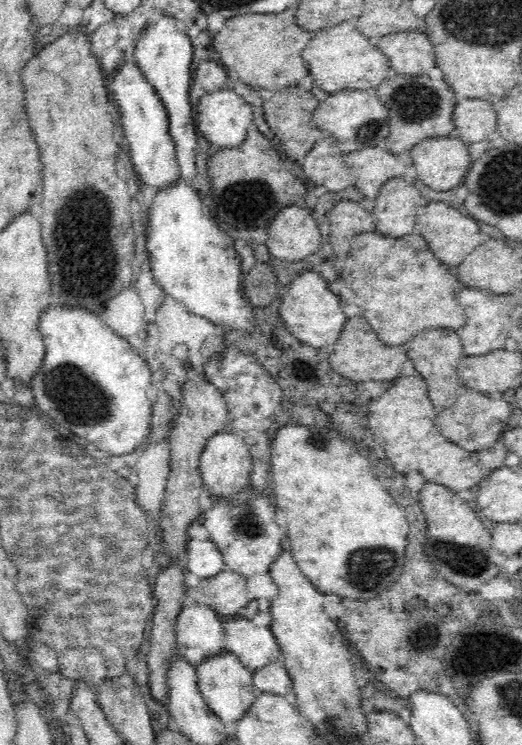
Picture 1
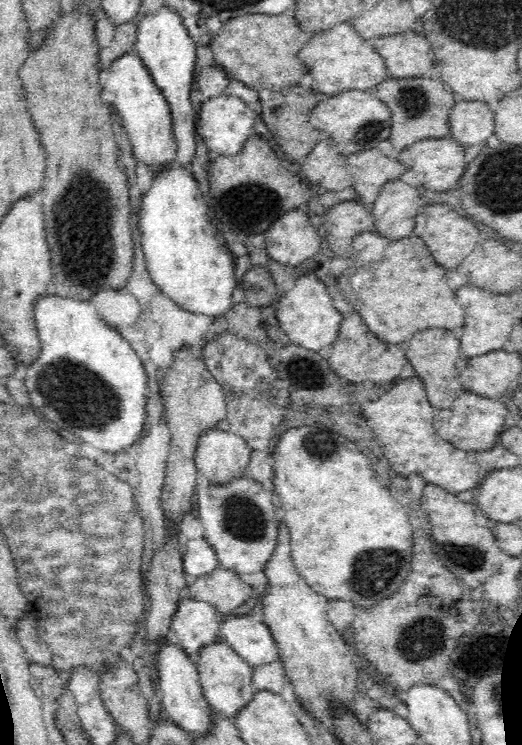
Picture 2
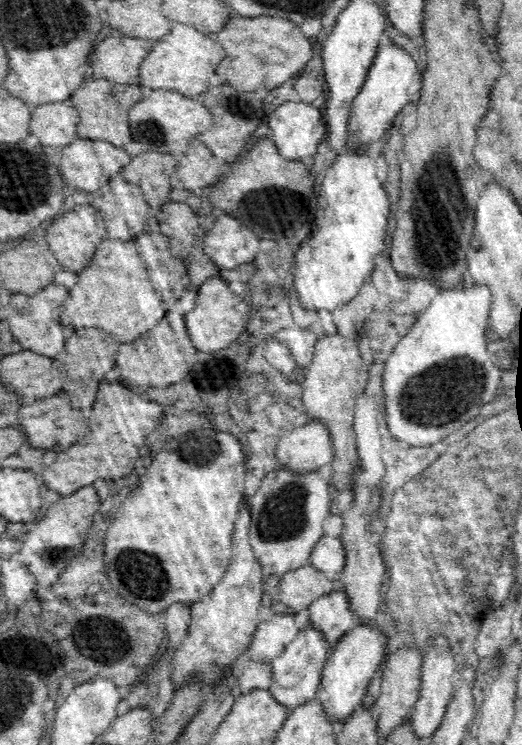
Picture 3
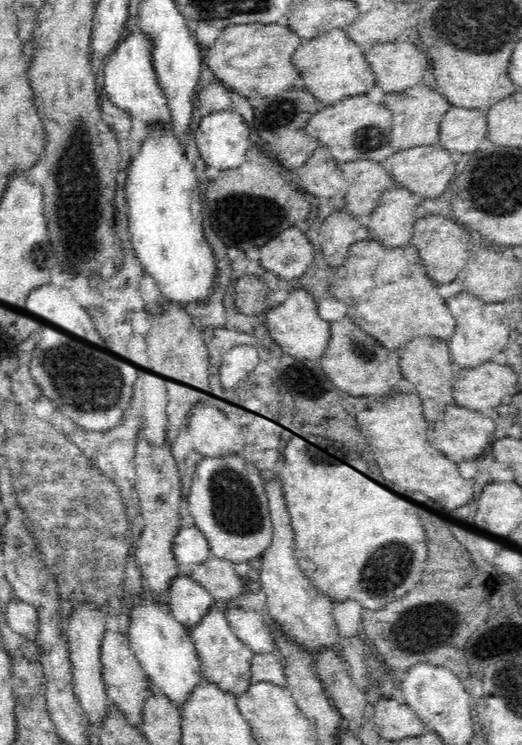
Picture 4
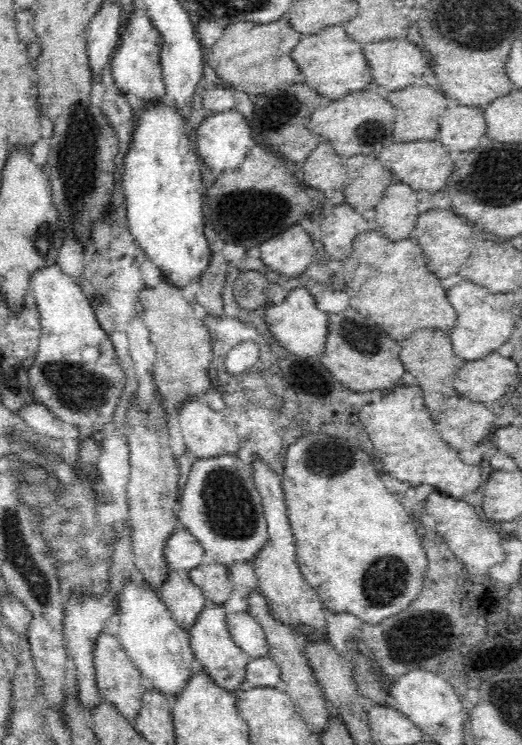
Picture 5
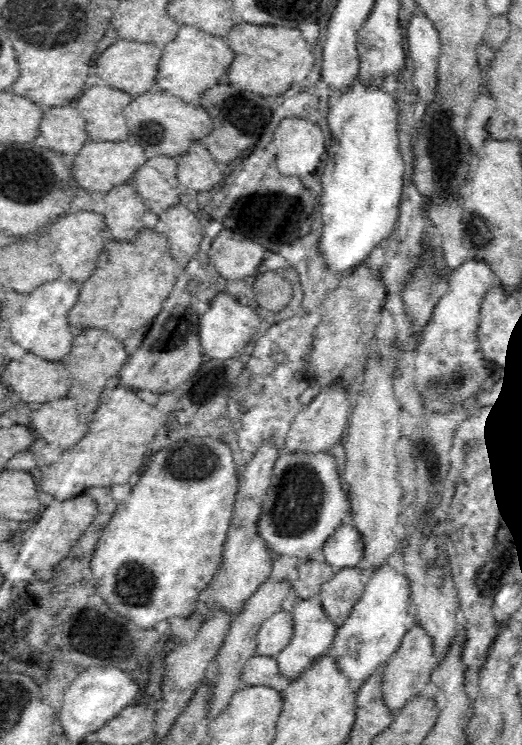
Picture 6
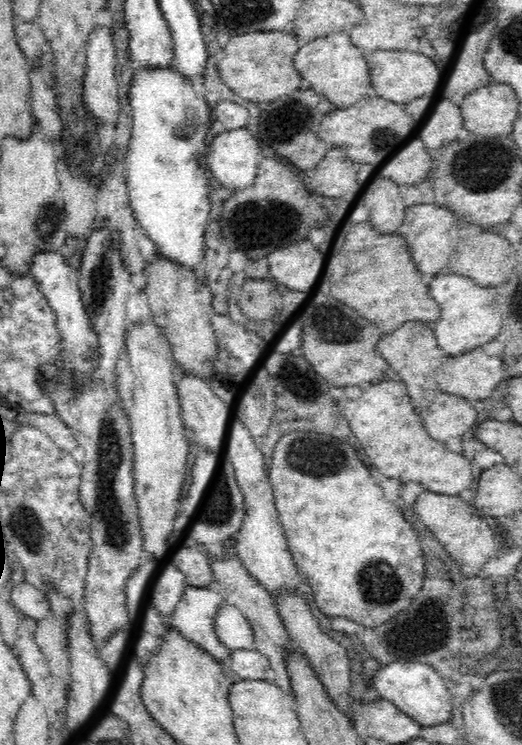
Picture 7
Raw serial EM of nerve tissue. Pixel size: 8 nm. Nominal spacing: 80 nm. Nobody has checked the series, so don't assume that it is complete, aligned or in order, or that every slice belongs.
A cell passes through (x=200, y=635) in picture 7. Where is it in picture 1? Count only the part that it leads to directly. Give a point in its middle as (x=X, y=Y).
(x=225, y=684)

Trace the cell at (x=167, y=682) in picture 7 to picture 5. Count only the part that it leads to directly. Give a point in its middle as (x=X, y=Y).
(x=208, y=729)

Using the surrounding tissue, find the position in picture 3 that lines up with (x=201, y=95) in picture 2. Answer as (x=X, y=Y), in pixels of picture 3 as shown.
(x=320, y=95)

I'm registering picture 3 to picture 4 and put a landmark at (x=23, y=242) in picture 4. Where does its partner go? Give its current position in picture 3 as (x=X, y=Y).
(x=494, y=232)

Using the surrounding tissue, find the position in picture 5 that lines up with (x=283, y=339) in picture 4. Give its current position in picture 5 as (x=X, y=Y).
(x=286, y=333)

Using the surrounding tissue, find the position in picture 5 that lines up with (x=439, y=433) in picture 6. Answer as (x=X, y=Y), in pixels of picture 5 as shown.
(x=82, y=433)

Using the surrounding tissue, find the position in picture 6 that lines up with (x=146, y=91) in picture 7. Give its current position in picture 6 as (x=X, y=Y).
(x=384, y=86)

